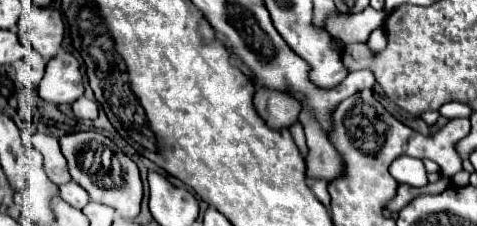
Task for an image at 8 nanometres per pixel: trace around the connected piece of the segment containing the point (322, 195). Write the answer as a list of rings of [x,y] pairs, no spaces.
[[[312,179],[312,181],[310,181],[312,193],[314,193],[326,207],[330,207],[330,205],[328,205],[328,203],[330,203],[330,195],[328,195],[328,191],[326,191],[326,185],[328,185],[326,179]]]

